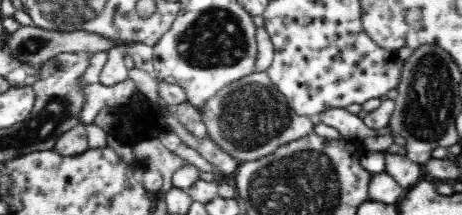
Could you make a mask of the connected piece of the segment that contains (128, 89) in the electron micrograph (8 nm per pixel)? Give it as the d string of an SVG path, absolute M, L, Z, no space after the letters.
M128 78L107 86L99 81L84 87L84 103L80 109L80 123L93 123L96 113L102 107L116 107L134 101L138 95L134 82Z

